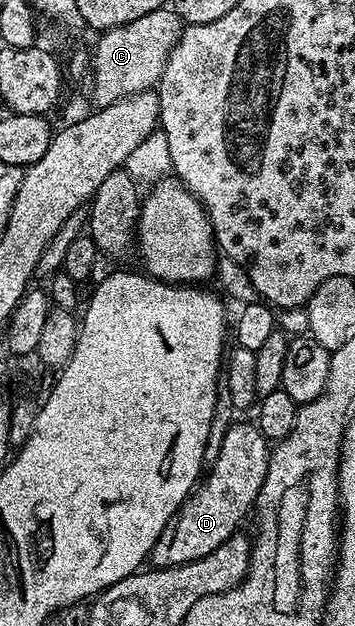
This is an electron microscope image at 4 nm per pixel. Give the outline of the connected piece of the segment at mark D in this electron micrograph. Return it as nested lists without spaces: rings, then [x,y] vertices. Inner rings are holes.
[[[239,420],[229,428],[220,456],[178,511],[172,529],[162,534],[154,545],[153,565],[161,568],[195,562],[200,560],[200,556],[208,556],[208,552],[216,552],[224,540],[239,533],[241,526],[238,525],[245,520],[249,510],[251,513],[255,509],[258,493],[268,472],[271,449],[271,443],[253,421]]]

